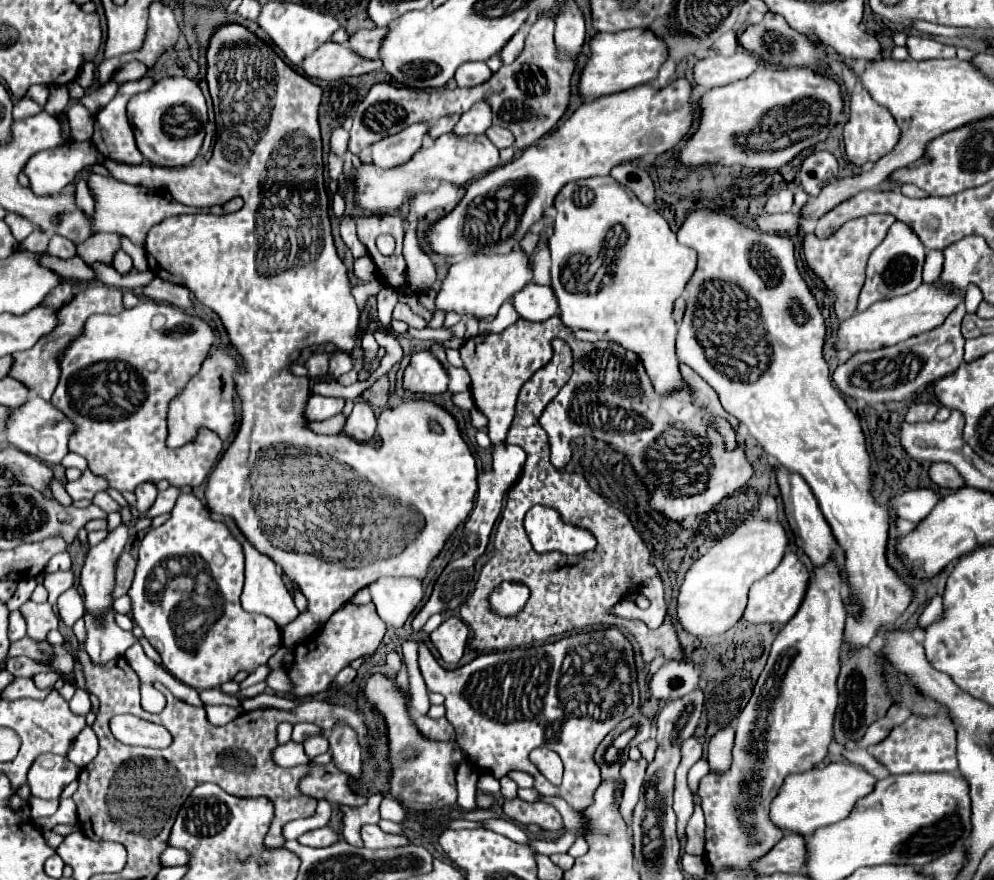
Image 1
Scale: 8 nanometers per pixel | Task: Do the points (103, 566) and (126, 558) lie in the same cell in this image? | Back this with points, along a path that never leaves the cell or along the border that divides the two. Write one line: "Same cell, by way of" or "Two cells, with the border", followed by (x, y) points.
Two cells, with the border (114, 599), (112, 599), (111, 596), (111, 592), (115, 581), (114, 569), (116, 566), (116, 561), (119, 559), (119, 556), (124, 551)

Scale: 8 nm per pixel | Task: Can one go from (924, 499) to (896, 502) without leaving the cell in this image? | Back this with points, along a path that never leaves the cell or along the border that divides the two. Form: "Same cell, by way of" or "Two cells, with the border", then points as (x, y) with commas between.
Same cell, by way of (900, 501)

